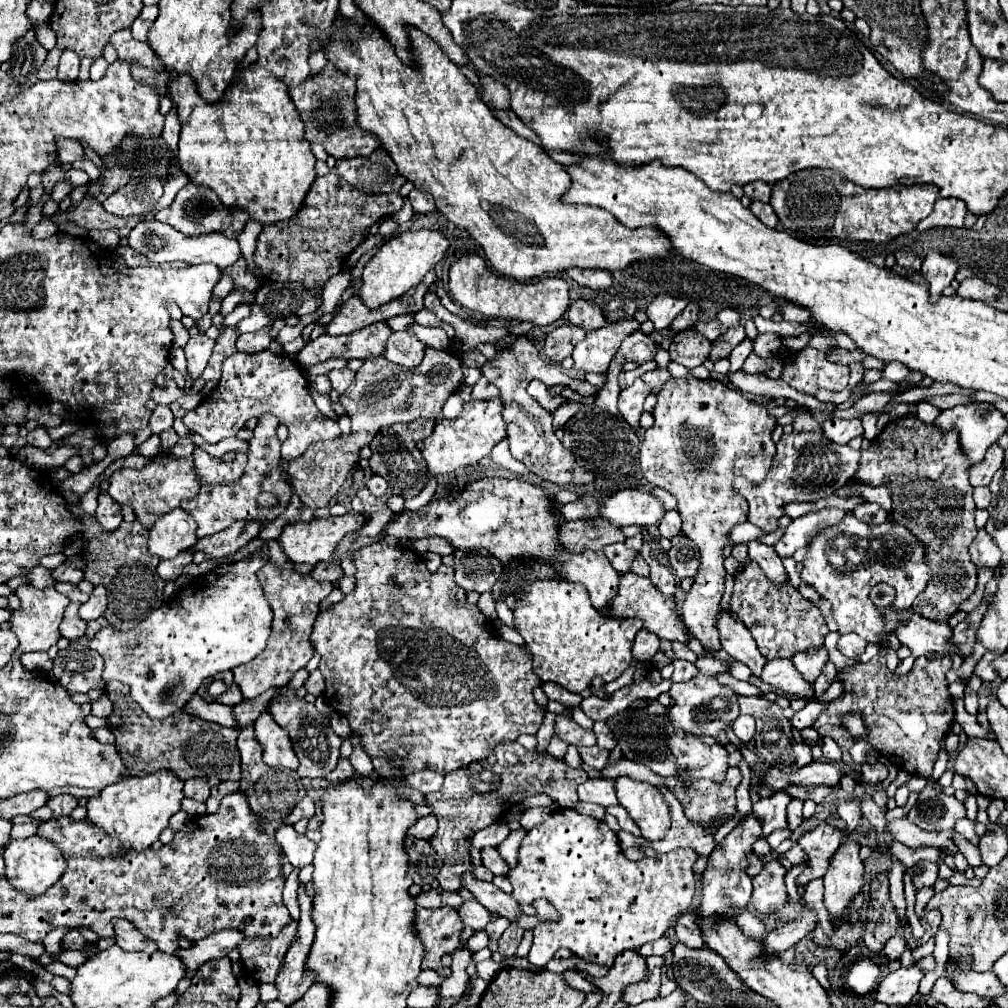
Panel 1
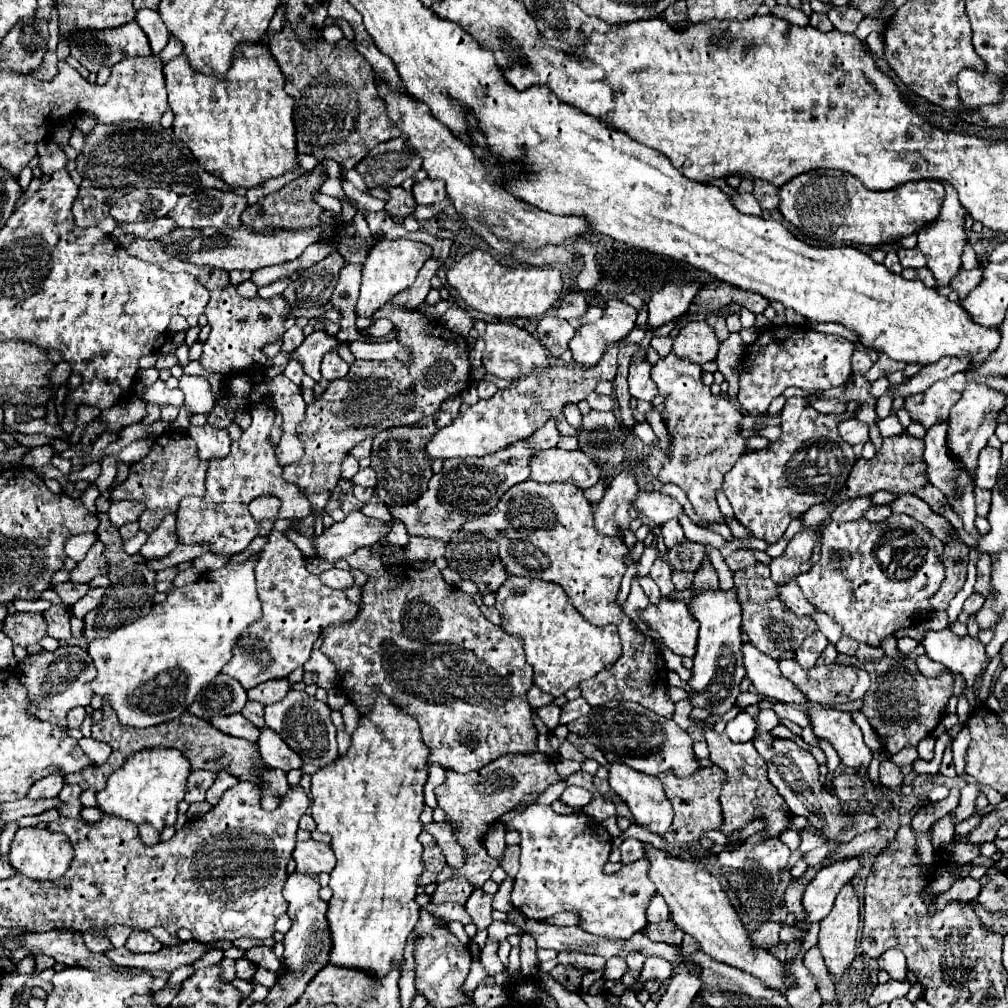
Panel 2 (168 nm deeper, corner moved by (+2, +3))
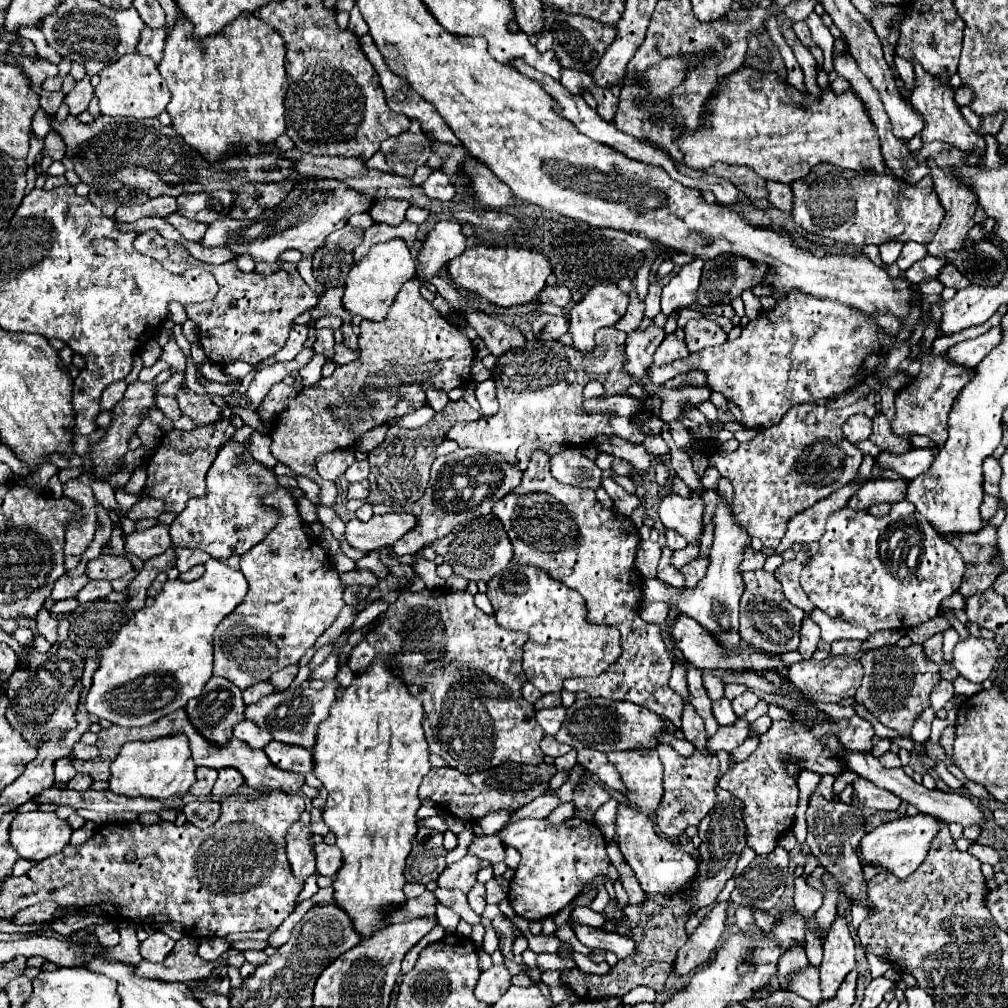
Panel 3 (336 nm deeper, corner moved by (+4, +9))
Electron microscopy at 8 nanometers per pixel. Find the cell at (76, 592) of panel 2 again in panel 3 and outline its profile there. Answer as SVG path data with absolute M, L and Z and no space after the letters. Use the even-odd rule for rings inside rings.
M61 576L53 590L51 590L51 598L53 600L65 600L65 598L73 598L85 584L89 582L87 576L79 576L79 578L67 578L67 576Z

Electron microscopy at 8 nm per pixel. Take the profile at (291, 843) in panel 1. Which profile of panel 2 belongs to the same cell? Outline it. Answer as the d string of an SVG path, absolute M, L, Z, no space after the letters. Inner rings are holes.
M315 840L297 842L293 858L297 862L297 870L307 874L321 874L321 872L329 874L335 868L335 854L331 846Z

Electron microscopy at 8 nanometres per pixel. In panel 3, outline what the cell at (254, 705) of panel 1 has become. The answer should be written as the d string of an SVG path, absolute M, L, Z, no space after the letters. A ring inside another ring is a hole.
M295 664L287 666L285 670L279 670L277 674L273 674L273 678L269 678L269 684L273 684L275 690L285 690L285 688L291 686L297 672L299 672L299 668Z

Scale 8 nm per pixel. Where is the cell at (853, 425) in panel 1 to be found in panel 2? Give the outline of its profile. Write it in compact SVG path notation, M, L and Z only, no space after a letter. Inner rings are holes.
M851 418L851 420L845 420L839 424L839 434L851 446L865 444L869 440L869 426L857 418Z

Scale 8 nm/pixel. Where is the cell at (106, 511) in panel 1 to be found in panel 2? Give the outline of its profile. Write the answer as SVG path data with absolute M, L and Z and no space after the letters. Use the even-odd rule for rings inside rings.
M123 500L123 502L113 502L111 508L109 508L109 518L111 522L119 528L127 522L137 522L139 516L145 512L145 504L139 504L139 502L129 502L129 500Z

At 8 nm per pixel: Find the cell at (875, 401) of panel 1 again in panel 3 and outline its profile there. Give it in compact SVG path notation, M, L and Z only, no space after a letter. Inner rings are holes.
M991 328L989 332L973 338L973 340L965 340L965 342L951 346L947 350L947 358L949 358L949 362L957 362L957 364L975 368L985 358L985 354L989 354L999 344L999 340L1001 340L999 328Z

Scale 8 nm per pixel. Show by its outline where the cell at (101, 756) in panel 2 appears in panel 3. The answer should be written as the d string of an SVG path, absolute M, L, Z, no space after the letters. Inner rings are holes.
M77 742L77 746L73 746L73 758L93 760L93 758L97 758L97 754L99 754L99 750L95 746L89 746L83 742Z

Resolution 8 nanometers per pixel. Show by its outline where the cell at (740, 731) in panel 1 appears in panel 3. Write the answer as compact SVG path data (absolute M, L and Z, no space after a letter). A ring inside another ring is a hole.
M737 718L735 724L731 724L731 726L721 726L719 732L717 732L713 738L709 738L707 750L709 750L711 754L715 754L715 752L719 752L719 750L731 752L731 750L735 750L737 746L743 744L743 740L747 738L747 734L749 734L749 722L747 722L745 718Z

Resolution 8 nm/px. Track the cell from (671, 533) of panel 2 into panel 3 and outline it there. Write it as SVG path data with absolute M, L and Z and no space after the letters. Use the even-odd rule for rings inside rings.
M665 530L665 540L667 540L667 546L671 550L681 550L687 546L685 538L681 534L677 534L677 530Z

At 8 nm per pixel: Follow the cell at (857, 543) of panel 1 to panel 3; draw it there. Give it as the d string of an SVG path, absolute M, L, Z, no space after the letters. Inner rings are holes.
M901 500L891 504L891 512L883 518L851 508L833 512L819 540L819 552L801 572L801 586L817 608L849 624L865 626L873 634L883 628L905 630L935 618L943 598L961 586L963 574L961 554L925 522L911 502Z

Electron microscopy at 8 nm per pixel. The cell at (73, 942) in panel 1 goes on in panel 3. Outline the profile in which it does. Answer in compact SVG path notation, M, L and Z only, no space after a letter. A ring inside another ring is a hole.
M113 922L103 924L103 926L95 926L93 930L95 930L95 934L97 934L97 938L99 938L99 942L103 946L115 946L115 944L119 944L119 932L117 932Z

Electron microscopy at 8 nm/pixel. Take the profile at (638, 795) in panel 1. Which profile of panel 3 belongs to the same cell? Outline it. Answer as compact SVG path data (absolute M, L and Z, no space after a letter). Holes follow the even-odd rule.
M639 750L629 754L613 752L607 756L621 774L627 800L643 812L655 812L663 798L663 766L655 750L649 756Z

